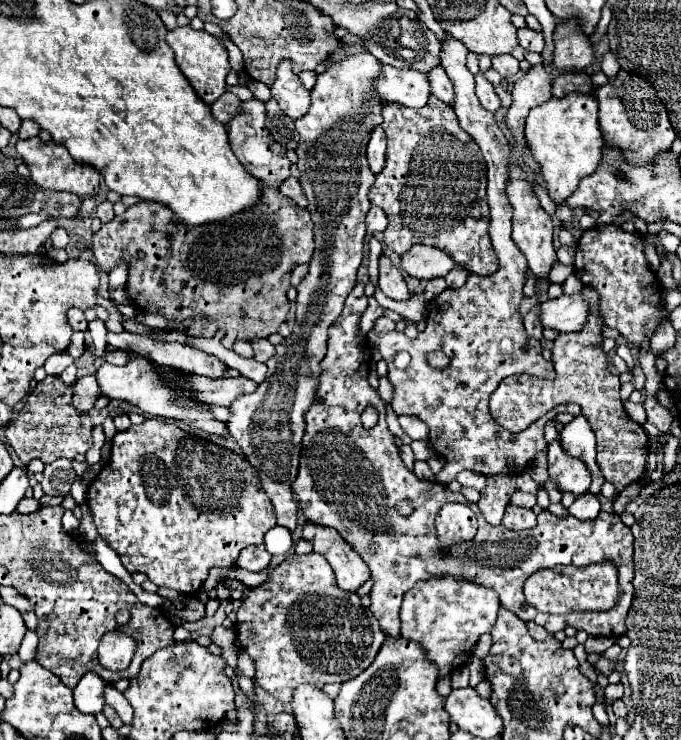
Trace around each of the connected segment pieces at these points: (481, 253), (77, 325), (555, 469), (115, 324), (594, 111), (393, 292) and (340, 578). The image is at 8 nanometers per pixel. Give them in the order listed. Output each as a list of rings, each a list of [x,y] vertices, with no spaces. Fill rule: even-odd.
[[[432,96],[424,108],[386,104],[382,116],[388,138],[386,166],[376,174],[370,202],[382,206],[390,220],[384,230],[386,246],[398,256],[414,244],[442,248],[466,270],[480,276],[494,274],[498,258],[488,236],[486,164],[478,144],[458,126],[452,106]]]
[[[70,308],[70,310],[68,310],[68,320],[70,320],[70,326],[72,326],[74,330],[80,330],[80,332],[88,330],[88,320],[84,318],[84,312],[82,312],[82,310]]]
[[[558,440],[548,446],[548,472],[560,492],[570,492],[578,498],[590,488],[588,468],[580,460],[568,456]]]
[[[98,294],[96,300],[98,300],[100,306],[104,306],[104,308],[108,310],[108,320],[106,320],[107,330],[115,333],[124,331],[124,320],[122,320],[122,314],[118,312],[118,308],[116,308],[108,298],[102,298],[100,294]]]
[[[568,94],[560,100],[550,98],[530,110],[524,136],[532,158],[540,164],[550,198],[554,204],[566,204],[568,196],[578,188],[578,182],[596,172],[602,158],[604,136],[598,124],[598,102],[588,94]]]
[[[380,258],[380,290],[392,300],[410,300],[410,292],[400,270],[390,262],[390,258]]]
[[[308,522],[304,526],[304,540],[314,544],[314,552],[322,554],[336,574],[336,584],[346,592],[356,592],[368,578],[368,566],[364,560],[342,540],[342,536],[332,528],[322,528]]]

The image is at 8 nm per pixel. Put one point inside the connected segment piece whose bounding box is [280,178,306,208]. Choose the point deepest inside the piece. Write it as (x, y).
(291, 189)

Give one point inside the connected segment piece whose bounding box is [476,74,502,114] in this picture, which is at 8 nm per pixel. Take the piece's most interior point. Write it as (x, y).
(484, 90)

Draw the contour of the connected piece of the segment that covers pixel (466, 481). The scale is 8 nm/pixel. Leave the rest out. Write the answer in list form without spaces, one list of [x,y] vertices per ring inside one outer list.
[[[460,472],[460,476],[456,476],[456,480],[458,480],[462,486],[476,488],[478,492],[482,492],[482,490],[486,488],[486,478],[480,476],[480,474],[474,474],[474,472]]]

